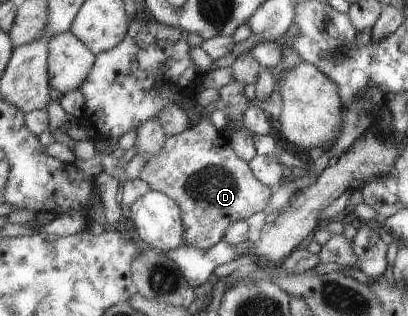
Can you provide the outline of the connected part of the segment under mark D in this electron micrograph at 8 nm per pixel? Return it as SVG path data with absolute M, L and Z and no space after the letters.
M219 105L208 106L205 116L191 129L170 137L164 144L162 152L156 154L150 162L145 164L137 177L147 182L152 191L162 192L177 202L182 210L182 222L185 225L185 245L204 251L218 245L230 224L245 221L254 213L265 211L273 189L254 178L247 162L236 157L222 132L218 131L214 122L207 117L210 110L216 106Z

